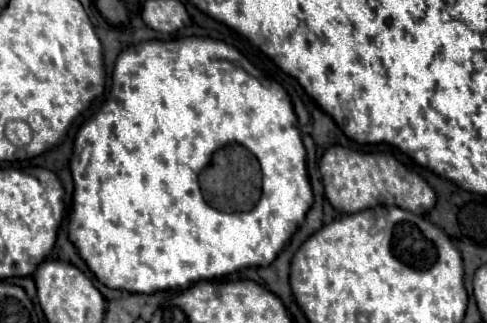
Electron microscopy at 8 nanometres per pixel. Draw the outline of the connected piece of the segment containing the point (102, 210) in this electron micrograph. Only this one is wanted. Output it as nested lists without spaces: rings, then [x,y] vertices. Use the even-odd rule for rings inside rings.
[[[192,36],[185,39],[171,39],[171,41],[153,39],[133,45],[121,51],[119,55],[135,55],[135,57],[117,57],[113,69],[111,93],[101,110],[79,129],[71,159],[70,169],[75,181],[75,195],[73,195],[73,209],[69,215],[69,239],[77,247],[79,255],[87,261],[89,269],[97,275],[101,283],[131,293],[155,293],[177,287],[185,289],[189,287],[189,283],[201,279],[217,279],[233,271],[239,271],[243,267],[269,265],[283,249],[283,245],[289,241],[289,237],[295,233],[295,229],[303,223],[313,203],[313,193],[305,169],[305,147],[297,127],[297,115],[293,111],[293,103],[287,91],[277,81],[267,81],[263,73],[251,61],[247,61],[247,57],[243,57],[235,47],[211,37]],[[235,193],[245,193],[245,197],[249,199],[245,199],[243,203],[249,203],[249,207],[253,209],[247,213],[223,213],[225,205],[229,205],[227,201],[235,199]]]

